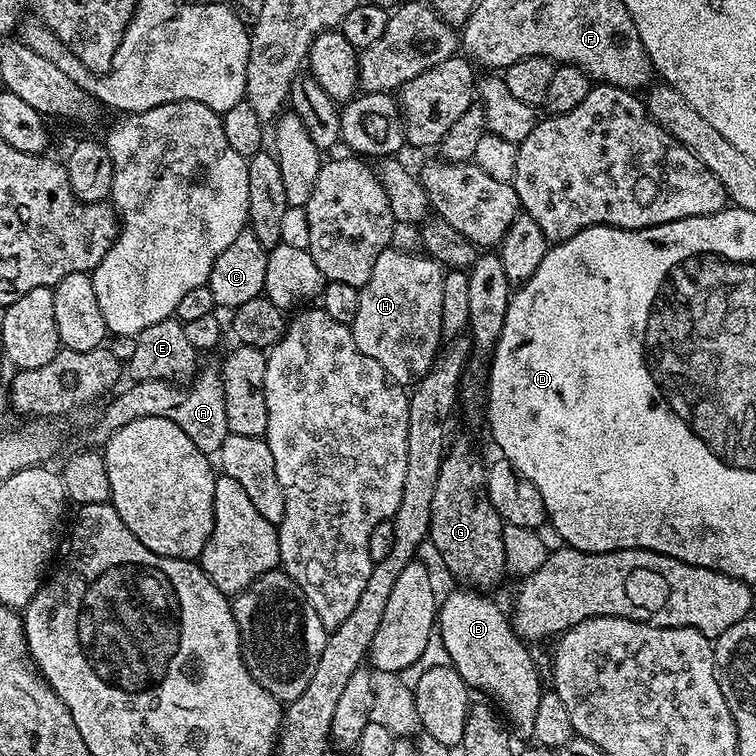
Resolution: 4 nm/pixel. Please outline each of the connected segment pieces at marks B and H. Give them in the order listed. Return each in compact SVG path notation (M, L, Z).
M457 588L441 601L437 611L437 633L449 658L451 667L467 682L469 689L486 694L491 703L503 714L505 723L515 741L528 742L532 740L535 715L538 714L538 705L544 693L541 686L542 679L539 669L533 662L531 649L525 641L516 634L506 612L502 612L485 593L469 589Z
M391 247L378 254L378 262L374 262L374 270L370 270L370 278L360 289L358 314L350 325L354 334L354 342L358 342L358 350L362 354L370 354L378 366L394 384L401 386L415 385L421 376L431 369L432 363L442 347L442 278L445 269L427 254L403 253Z

